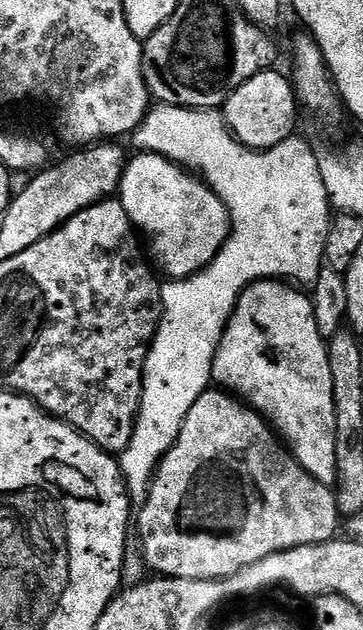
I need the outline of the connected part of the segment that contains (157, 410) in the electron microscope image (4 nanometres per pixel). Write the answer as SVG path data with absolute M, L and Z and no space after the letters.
M156 104L149 109L140 127L131 135L130 141L137 146L137 151L161 154L199 176L220 197L222 204L226 204L228 215L232 218L232 231L228 234L226 244L222 244L218 256L214 256L207 268L189 278L165 281L160 287L160 326L156 329L156 336L144 360L144 391L140 401L140 415L136 418L130 444L118 458L124 483L128 486L128 497L133 503L143 504L148 498L148 489L152 486L156 467L160 465L168 449L176 445L178 432L190 408L194 408L198 396L209 389L216 349L240 293L253 282L265 280L291 280L296 284L315 282L325 265L324 241L334 211L332 203L328 201L326 184L322 184L322 172L318 172L316 151L311 145L308 147L299 136L287 138L282 144L269 150L252 150L237 142L228 129L223 113Z

